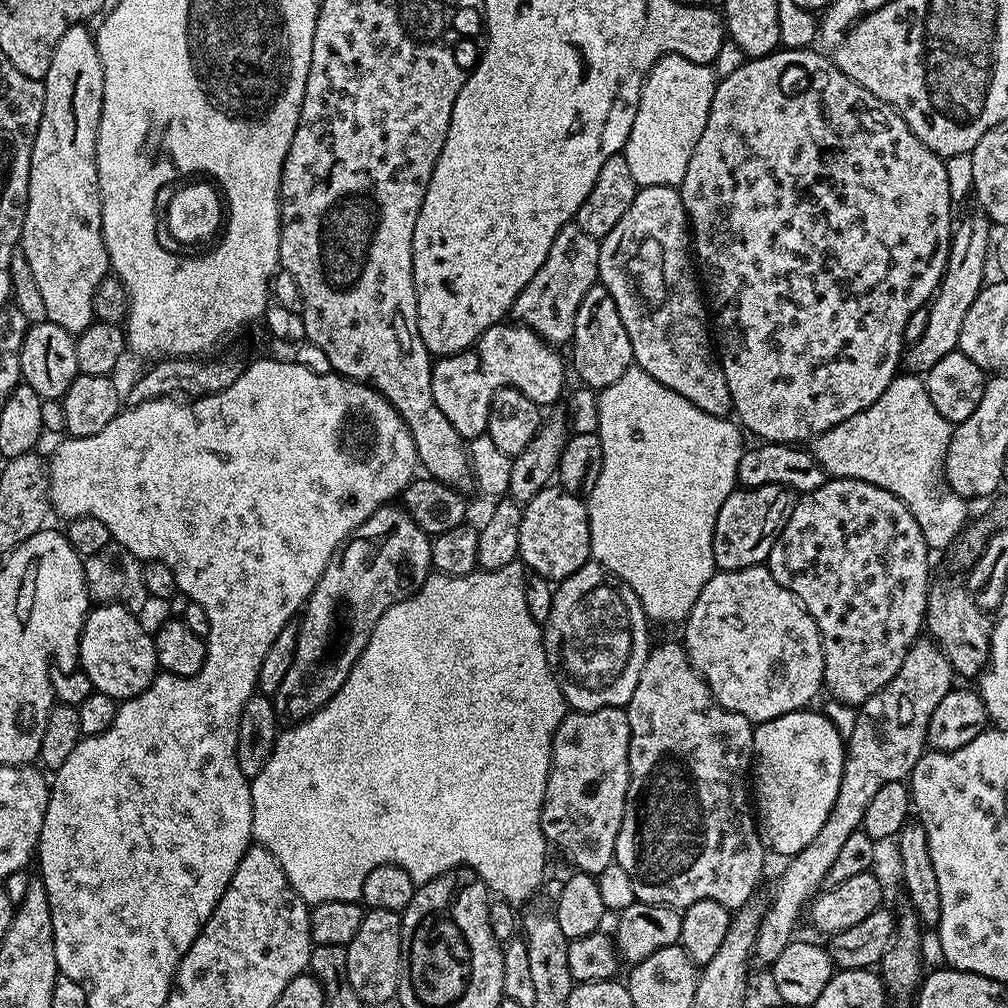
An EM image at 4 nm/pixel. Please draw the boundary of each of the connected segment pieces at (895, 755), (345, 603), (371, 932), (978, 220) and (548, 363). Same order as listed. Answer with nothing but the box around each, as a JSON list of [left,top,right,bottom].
[[753,638,954,966],[274,507,432,722],[346,908,402,1006],[903,214,990,374],[432,322,566,441]]

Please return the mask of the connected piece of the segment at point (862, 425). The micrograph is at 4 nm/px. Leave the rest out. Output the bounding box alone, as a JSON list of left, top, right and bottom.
[810,374,970,549]

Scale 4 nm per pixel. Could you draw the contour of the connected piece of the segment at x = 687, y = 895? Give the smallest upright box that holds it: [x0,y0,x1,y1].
[614,643,766,910]

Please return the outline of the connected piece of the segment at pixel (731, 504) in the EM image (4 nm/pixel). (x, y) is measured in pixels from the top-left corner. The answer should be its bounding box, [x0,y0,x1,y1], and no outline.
[712,484,793,572]

